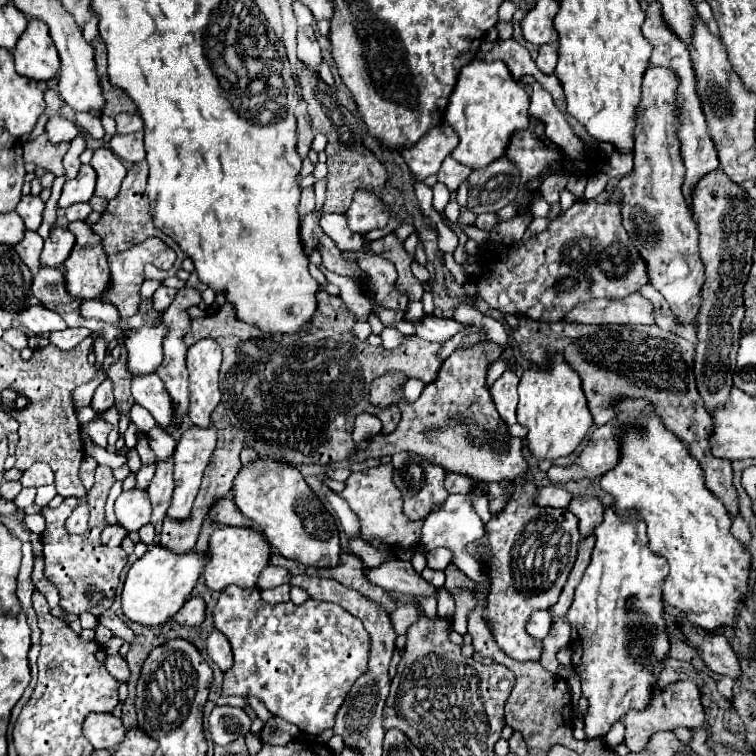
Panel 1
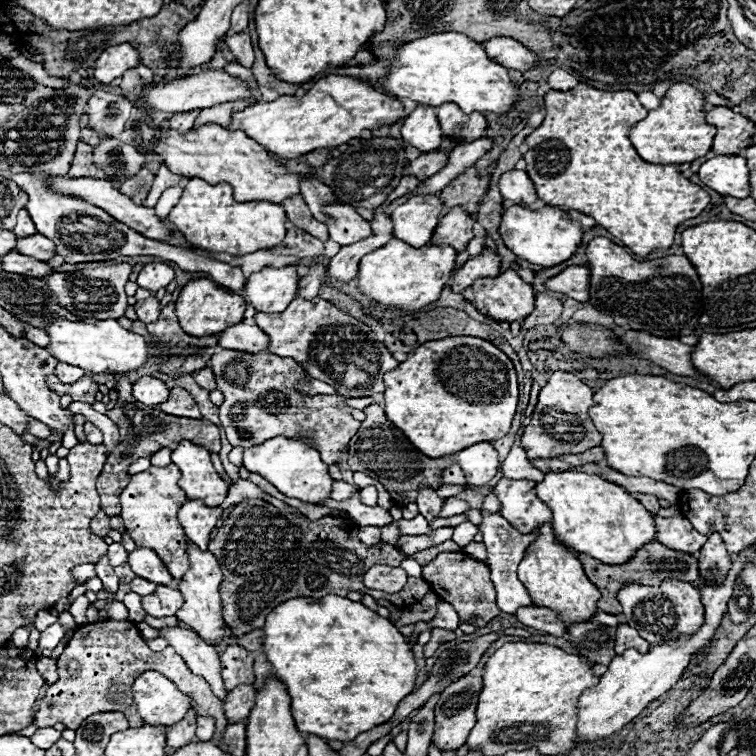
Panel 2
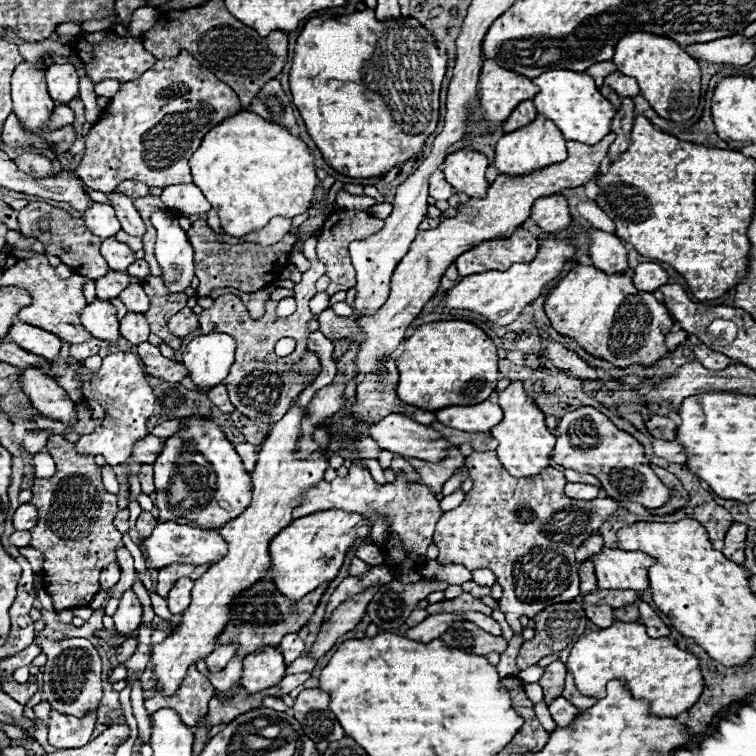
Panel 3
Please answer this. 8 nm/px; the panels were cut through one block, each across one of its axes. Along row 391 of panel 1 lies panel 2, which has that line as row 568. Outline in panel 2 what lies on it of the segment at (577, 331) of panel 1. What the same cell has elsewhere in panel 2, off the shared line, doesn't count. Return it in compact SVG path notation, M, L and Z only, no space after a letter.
M656 540L648 542L646 546L642 546L640 550L636 550L636 554L632 556L632 560L628 560L624 564L602 564L596 558L590 558L588 554L582 554L582 552L576 552L576 556L580 558L580 562L582 562L584 572L588 574L588 578L602 592L602 598L598 600L598 608L602 612L608 612L608 614L620 614L620 606L618 606L618 600L616 600L616 594L618 594L618 590L622 586L628 586L628 584L658 586L666 578L676 578L676 580L682 580L682 582L686 580L686 582L690 582L694 586L700 584L698 560L692 554L686 554L686 552L680 552L680 550L670 550L670 548L662 546Z

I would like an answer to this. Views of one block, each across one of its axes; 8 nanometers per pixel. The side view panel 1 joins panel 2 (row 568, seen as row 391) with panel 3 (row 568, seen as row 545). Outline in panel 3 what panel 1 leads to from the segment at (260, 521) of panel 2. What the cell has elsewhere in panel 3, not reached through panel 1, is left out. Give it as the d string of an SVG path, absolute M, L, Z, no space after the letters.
M174 562L172 566L164 566L158 570L158 584L156 584L156 594L160 594L162 598L166 598L166 594L170 592L170 588L174 586L174 582L182 576L190 576L194 572L194 564L180 564Z

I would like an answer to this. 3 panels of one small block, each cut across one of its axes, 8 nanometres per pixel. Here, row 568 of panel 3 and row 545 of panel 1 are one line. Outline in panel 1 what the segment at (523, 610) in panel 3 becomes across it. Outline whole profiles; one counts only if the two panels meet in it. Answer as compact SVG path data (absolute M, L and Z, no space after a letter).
M532 482L518 484L518 490L514 492L506 510L486 524L484 538L468 546L474 556L476 546L482 542L488 542L492 548L488 628L494 634L498 646L518 662L540 662L542 642L526 634L524 626L534 610L548 610L558 602L562 586L574 566L576 548L580 542L578 518L568 510L540 508L532 504L536 492L538 488Z

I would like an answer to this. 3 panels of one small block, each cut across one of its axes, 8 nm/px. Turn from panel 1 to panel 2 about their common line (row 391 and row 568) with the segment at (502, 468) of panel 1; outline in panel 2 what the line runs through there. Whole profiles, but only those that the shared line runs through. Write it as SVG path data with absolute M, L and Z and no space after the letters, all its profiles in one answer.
M442 552L422 568L422 574L424 580L430 582L436 596L454 606L454 610L460 614L460 622L468 622L470 616L478 616L476 626L486 626L494 616L500 614L488 566L470 558L466 552Z

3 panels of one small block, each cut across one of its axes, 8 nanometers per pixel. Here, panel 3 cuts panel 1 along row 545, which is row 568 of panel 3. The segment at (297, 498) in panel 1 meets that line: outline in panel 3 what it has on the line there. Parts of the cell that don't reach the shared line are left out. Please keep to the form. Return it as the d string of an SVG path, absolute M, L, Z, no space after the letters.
M324 510L292 520L290 526L278 532L270 542L270 572L276 588L294 602L302 600L320 584L332 582L336 578L348 548L354 546L354 538L362 538L366 534L368 526L362 522L362 516L344 510Z

